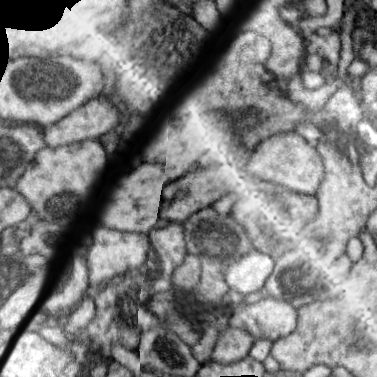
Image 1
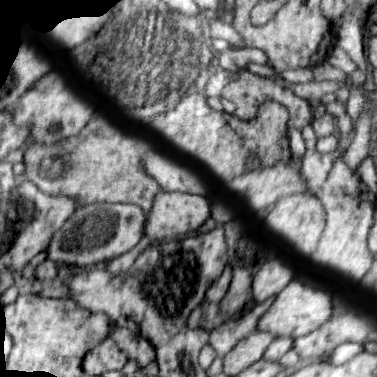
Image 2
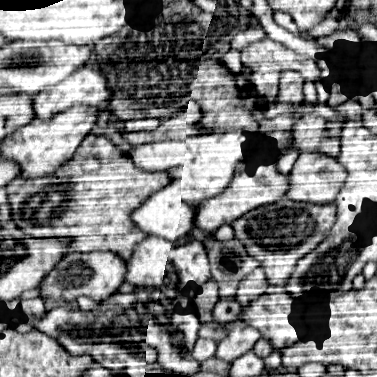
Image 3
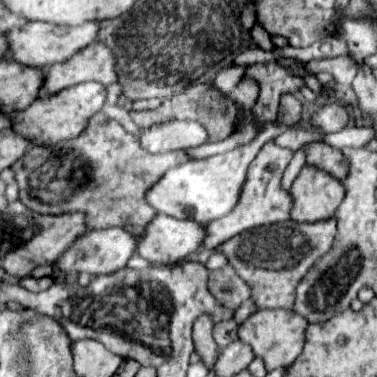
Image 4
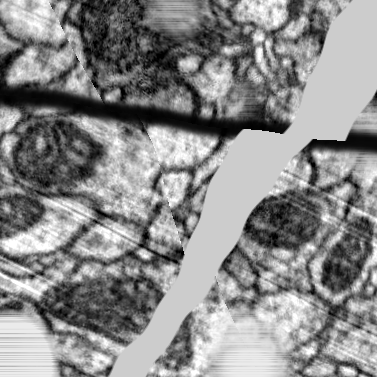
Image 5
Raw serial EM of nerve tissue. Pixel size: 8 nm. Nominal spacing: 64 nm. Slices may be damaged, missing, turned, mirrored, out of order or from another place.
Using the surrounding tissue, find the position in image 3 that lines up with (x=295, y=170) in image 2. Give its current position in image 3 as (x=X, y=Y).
(x=312, y=132)

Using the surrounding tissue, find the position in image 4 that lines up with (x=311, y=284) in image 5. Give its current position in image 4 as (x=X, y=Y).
(x=299, y=304)

